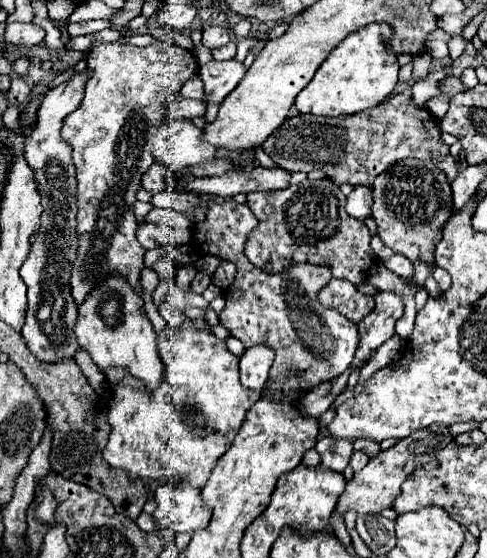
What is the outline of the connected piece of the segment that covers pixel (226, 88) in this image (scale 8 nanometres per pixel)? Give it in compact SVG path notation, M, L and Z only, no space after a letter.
M211 61L199 67L199 77L205 83L205 105L221 103L243 79L245 67L237 61Z

